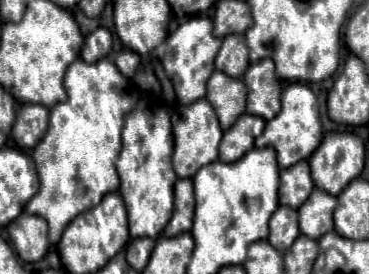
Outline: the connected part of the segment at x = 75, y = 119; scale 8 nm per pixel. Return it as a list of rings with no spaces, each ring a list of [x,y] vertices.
[[[104,57],[96,63],[84,63],[82,59],[76,59],[64,77],[64,89],[68,93],[68,99],[54,105],[50,109],[50,125],[44,135],[44,139],[34,147],[34,163],[40,179],[40,191],[28,201],[26,213],[34,213],[40,217],[46,217],[50,225],[50,243],[56,245],[58,237],[62,237],[66,225],[82,211],[92,209],[102,201],[102,197],[110,191],[118,191],[118,173],[114,167],[114,159],[118,157],[122,149],[122,123],[124,115],[130,113],[136,107],[138,93],[130,79],[126,79],[114,65],[112,59]]]

